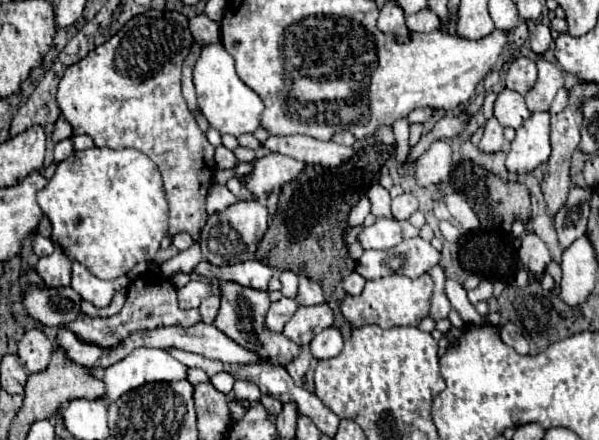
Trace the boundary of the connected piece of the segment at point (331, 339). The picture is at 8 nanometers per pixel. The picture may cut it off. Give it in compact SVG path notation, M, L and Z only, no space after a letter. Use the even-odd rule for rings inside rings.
M326 328L322 330L322 334L314 336L314 340L310 342L312 354L322 360L322 358L334 358L342 352L342 334L338 328Z

